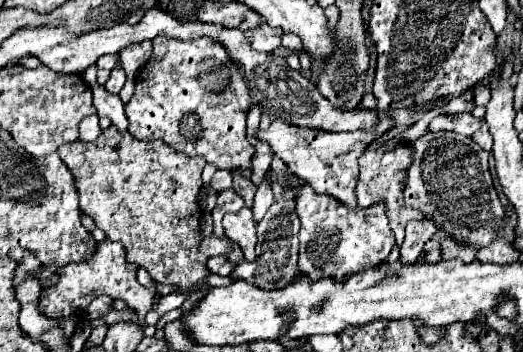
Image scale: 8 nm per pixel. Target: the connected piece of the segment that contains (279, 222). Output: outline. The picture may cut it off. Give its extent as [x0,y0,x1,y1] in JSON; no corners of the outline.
[232,175,304,289]

